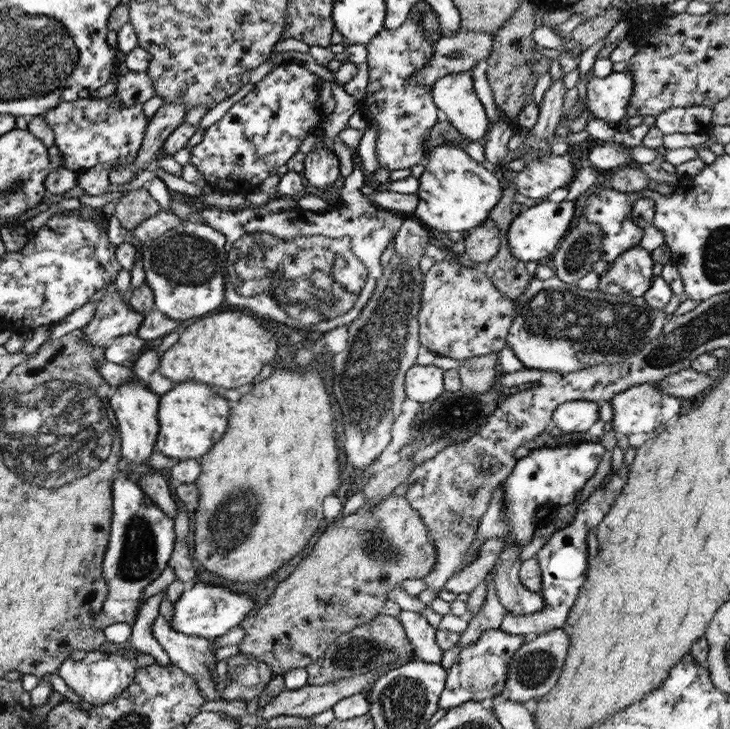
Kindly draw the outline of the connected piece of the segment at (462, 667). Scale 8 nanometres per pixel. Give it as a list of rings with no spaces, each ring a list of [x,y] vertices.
[[[500,629],[486,630],[478,640],[470,643],[468,647],[460,649],[454,663],[447,670],[445,690],[442,692],[438,710],[458,706],[464,702],[474,700],[488,702],[493,697],[506,692],[504,687],[508,679],[508,662],[518,652],[522,644],[526,644],[526,637],[511,636]]]

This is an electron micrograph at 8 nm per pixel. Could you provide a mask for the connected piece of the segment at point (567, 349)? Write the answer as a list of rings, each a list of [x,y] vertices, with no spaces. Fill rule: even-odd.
[[[556,275],[546,280],[533,278],[526,290],[514,300],[515,316],[506,336],[506,343],[514,350],[524,368],[554,370],[561,375],[584,370],[596,364],[616,364],[641,352],[658,338],[668,322],[663,310],[652,308],[644,297],[606,294],[602,291],[580,289],[576,284],[564,283]]]

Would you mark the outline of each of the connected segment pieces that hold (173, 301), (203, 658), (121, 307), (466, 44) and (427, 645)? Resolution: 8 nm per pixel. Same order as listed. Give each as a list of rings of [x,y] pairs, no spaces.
[[[189,220],[167,230],[158,238],[148,241],[137,250],[142,256],[144,283],[148,283],[154,295],[154,305],[162,314],[174,320],[200,319],[224,304],[224,268],[226,268],[226,235],[206,225]]]
[[[159,615],[152,624],[154,637],[166,650],[170,662],[190,676],[196,676],[199,688],[207,701],[214,702],[221,699],[214,682],[214,668],[216,668],[216,650],[212,648],[213,639],[202,636],[187,636],[178,633],[169,623]]]
[[[114,281],[108,283],[104,296],[98,301],[92,320],[82,328],[82,339],[91,346],[104,348],[117,336],[135,334],[145,315],[128,305],[118,292]]]
[[[461,30],[453,37],[436,40],[434,56],[429,64],[409,84],[434,85],[440,78],[471,70],[480,60],[485,60],[494,46],[494,33]]]
[[[402,611],[398,618],[410,644],[414,646],[415,658],[440,664],[443,650],[436,643],[436,628],[430,626],[420,613]]]

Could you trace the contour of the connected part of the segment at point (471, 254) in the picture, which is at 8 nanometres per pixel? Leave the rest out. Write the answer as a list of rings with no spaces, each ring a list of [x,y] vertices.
[[[488,219],[470,230],[465,240],[464,256],[472,262],[487,263],[498,254],[500,246],[500,228]]]

